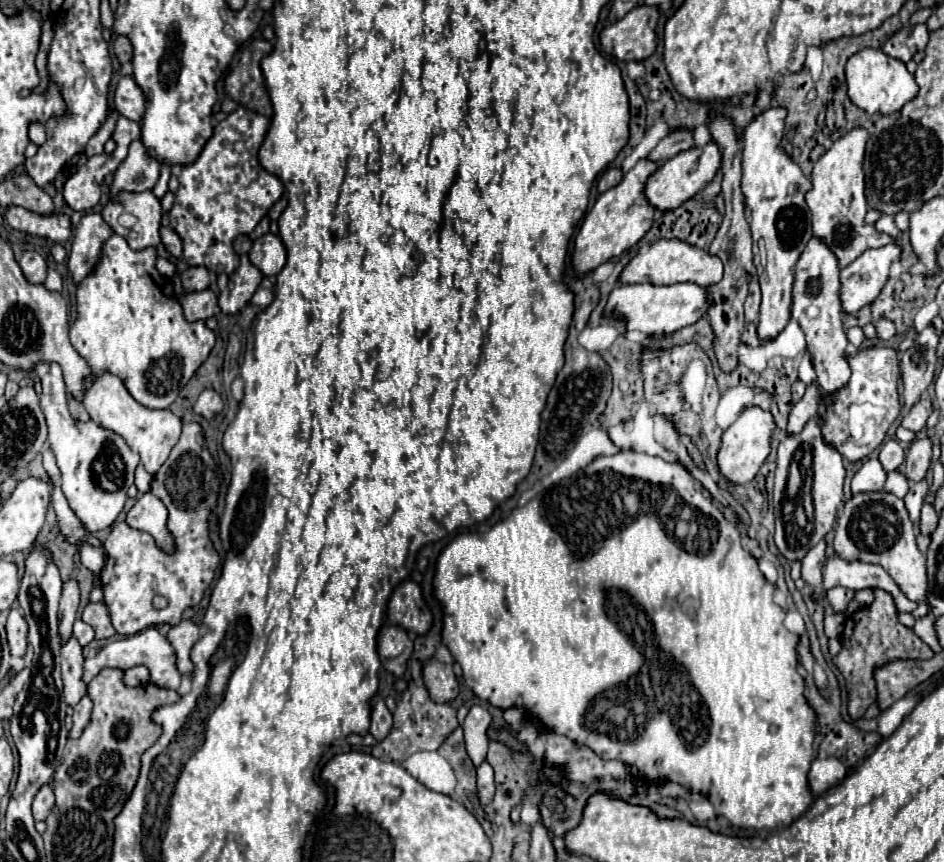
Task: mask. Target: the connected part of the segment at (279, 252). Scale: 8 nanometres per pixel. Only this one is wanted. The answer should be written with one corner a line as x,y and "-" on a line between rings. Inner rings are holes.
267,233
253,241
249,259
265,277
273,277
285,265
285,247
277,235

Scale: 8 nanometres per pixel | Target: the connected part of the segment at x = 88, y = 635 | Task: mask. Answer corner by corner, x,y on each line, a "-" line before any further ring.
81,619
75,621
75,625
73,625
73,635
75,635
75,639
81,643
81,647
87,647
87,645
93,641
93,637
95,637
93,629
91,629
87,623
83,623

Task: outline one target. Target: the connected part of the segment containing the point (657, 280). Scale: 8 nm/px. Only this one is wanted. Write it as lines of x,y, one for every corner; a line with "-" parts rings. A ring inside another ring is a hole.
661,239
649,249
639,251
637,257
629,261
621,275
621,283
651,283
651,285
675,285
675,283
697,283
703,287
715,285
723,279
723,263
717,255
711,255
705,249
689,245
679,239

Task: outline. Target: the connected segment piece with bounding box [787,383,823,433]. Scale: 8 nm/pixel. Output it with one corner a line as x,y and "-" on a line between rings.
815,383
807,385
807,391
805,391
803,399
801,399
799,403
795,403
795,407
793,407
791,415
789,415
789,425
787,425
787,431
789,431
789,433
801,431
801,427
805,427
805,423
807,423
813,415
817,415
821,397
823,397
823,395
821,395
821,389
819,389

